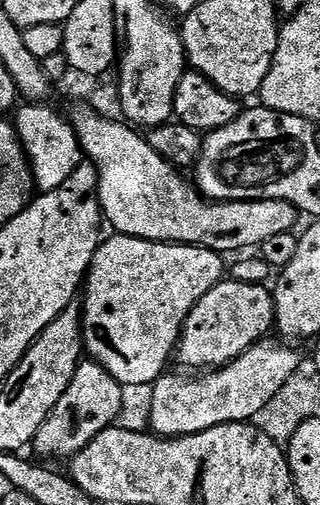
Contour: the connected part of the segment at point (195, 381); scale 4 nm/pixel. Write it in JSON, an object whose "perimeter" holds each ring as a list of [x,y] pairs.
{"perimeter":[[[266,338],[246,350],[231,363],[206,371],[204,374],[193,374],[188,380],[185,376],[160,376],[151,385],[153,392],[149,396],[149,424],[158,436],[190,436],[203,430],[211,430],[224,424],[243,424],[252,421],[253,415],[275,394],[283,384],[295,374],[303,359],[296,347],[288,343],[276,344],[273,338]]]}

